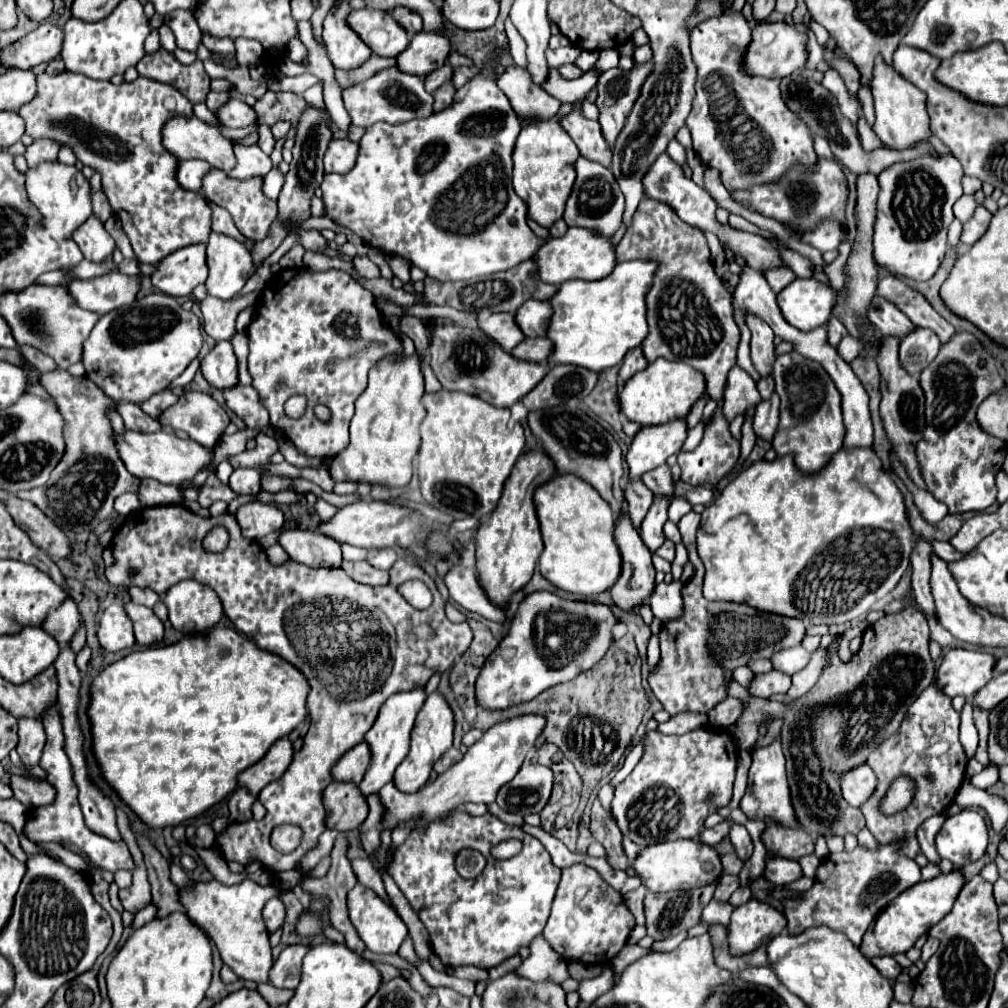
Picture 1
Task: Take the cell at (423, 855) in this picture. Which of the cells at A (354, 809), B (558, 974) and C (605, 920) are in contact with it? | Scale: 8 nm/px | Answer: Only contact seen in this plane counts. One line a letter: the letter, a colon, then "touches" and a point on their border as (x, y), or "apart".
A: apart
B: touches (534, 938)
C: touches (552, 900)

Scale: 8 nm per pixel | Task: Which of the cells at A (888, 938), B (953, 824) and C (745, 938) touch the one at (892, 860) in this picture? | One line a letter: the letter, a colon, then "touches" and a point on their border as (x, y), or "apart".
A: touches (885, 908)
B: apart
C: touches (786, 922)

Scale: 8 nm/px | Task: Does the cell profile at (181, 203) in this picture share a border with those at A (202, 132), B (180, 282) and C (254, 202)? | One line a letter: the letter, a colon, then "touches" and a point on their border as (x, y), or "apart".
A: touches (162, 135)
B: touches (179, 249)
C: touches (204, 196)

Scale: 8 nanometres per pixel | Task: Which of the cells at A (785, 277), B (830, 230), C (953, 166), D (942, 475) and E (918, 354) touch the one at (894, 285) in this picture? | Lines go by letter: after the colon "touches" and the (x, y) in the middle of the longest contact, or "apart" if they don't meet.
A: apart
B: apart
C: touches (895, 274)
D: touches (949, 339)
E: touches (931, 331)

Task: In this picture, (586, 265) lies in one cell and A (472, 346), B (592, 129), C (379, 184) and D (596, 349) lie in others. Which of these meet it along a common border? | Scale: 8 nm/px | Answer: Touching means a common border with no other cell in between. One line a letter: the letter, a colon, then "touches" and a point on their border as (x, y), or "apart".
A: apart
B: apart
C: touches (536, 250)
D: touches (589, 280)

